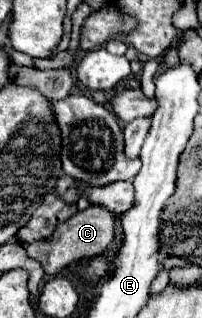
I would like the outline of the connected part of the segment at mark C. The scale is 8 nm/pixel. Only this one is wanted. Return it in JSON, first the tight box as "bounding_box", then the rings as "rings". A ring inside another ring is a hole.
{"bounding_box":[24,206,114,276],"rings":[[[90,206],[84,212],[76,212],[72,218],[62,222],[50,238],[24,244],[24,250],[28,252],[30,258],[40,262],[46,274],[54,276],[74,260],[100,254],[112,242],[112,238],[114,238],[114,214],[108,212],[104,206]]]}

